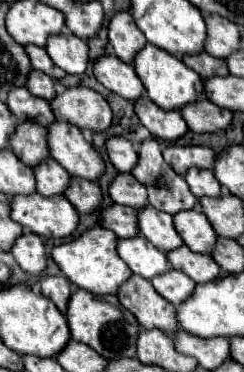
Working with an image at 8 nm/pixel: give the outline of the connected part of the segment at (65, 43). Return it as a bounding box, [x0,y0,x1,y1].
[46,28,88,74]

